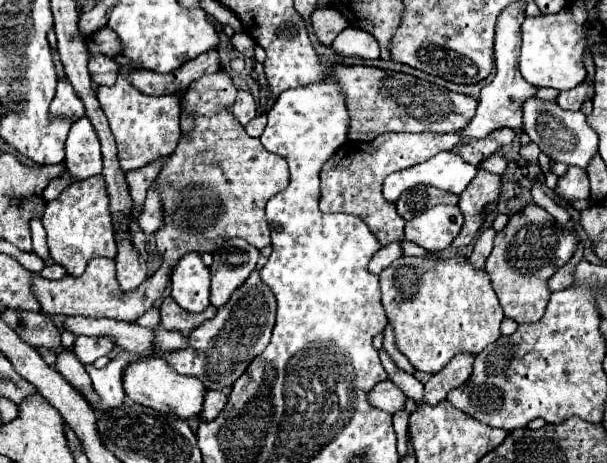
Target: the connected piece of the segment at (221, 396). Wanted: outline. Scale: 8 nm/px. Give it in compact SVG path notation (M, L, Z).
M208 391L206 393L206 399L204 399L202 419L204 421L212 421L222 411L222 407L226 405L228 395L230 395L230 391Z

